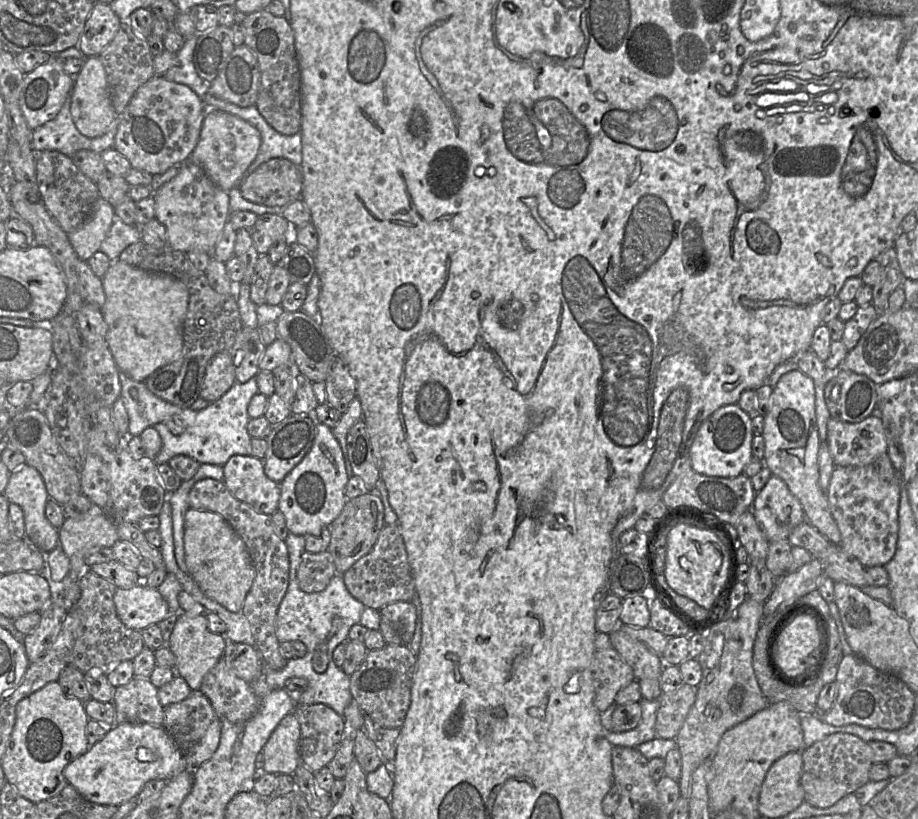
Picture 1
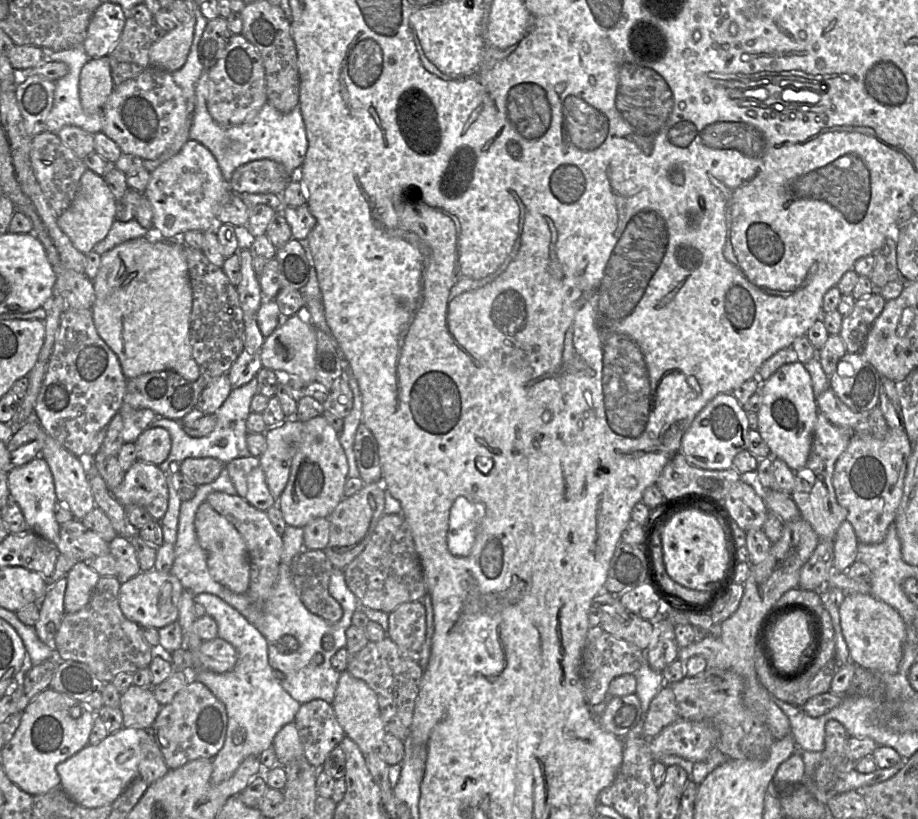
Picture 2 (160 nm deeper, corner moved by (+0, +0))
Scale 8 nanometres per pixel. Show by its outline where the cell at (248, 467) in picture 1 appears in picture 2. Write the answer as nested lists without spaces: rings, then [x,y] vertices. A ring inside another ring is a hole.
[[[259,457],[235,458],[225,464],[237,494],[261,511],[267,511],[277,504],[271,494]]]

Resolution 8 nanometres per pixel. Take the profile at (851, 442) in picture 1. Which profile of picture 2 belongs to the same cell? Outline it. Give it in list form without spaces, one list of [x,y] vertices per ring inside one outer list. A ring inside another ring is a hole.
[[[831,388],[822,392],[816,398],[816,403],[820,413],[832,424],[845,430],[850,436],[872,434],[868,414],[852,411],[836,396]]]

